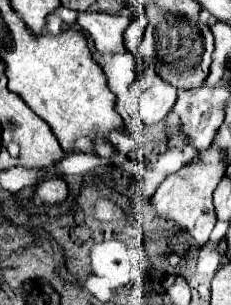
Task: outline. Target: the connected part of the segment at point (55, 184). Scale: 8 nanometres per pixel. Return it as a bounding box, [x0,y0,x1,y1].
[35,178,67,204]

